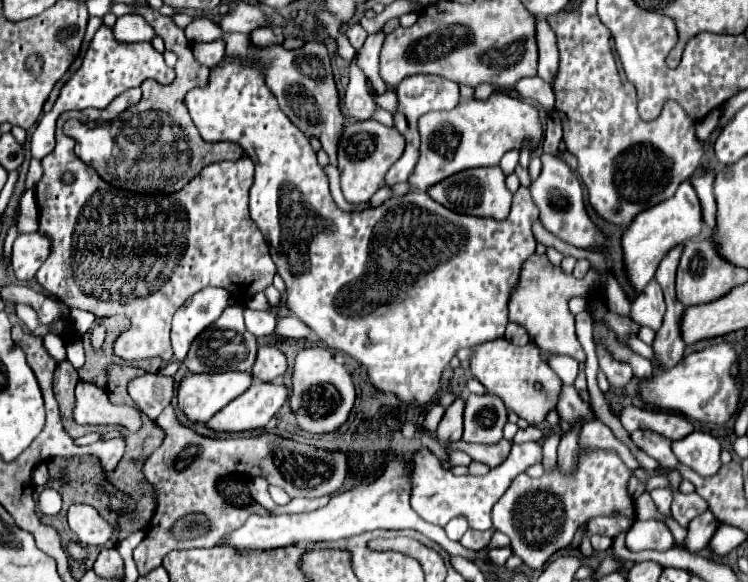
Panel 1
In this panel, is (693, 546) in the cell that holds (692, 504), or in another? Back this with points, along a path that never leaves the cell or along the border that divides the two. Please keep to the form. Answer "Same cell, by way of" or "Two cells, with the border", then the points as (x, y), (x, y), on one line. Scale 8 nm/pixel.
Two cells, with the border (687, 529), (689, 523), (694, 518), (704, 514), (709, 509)

